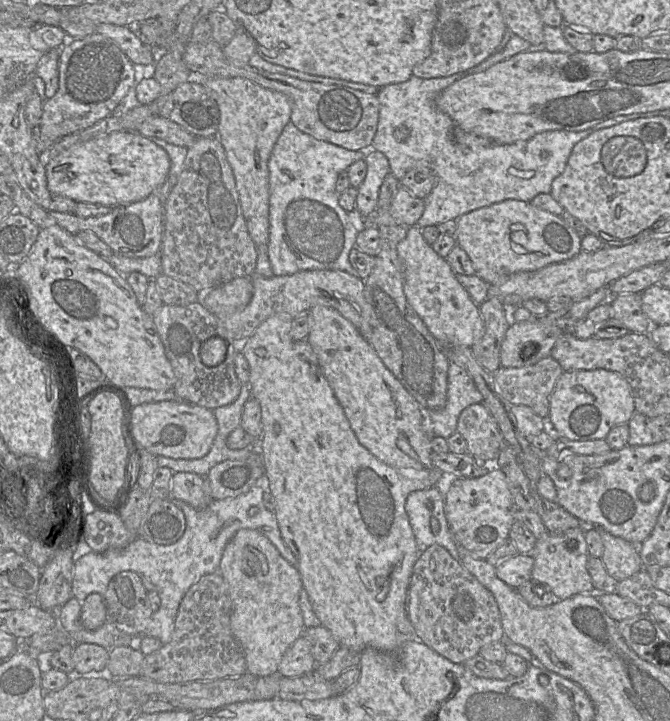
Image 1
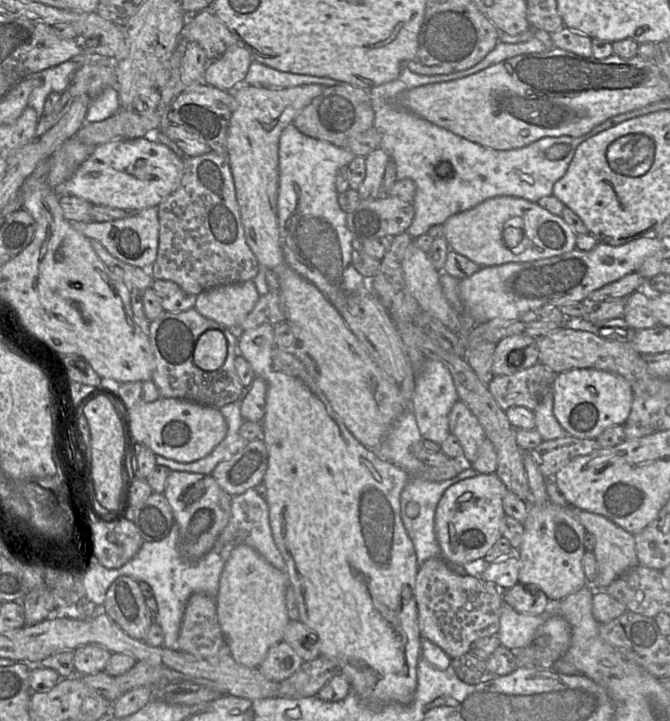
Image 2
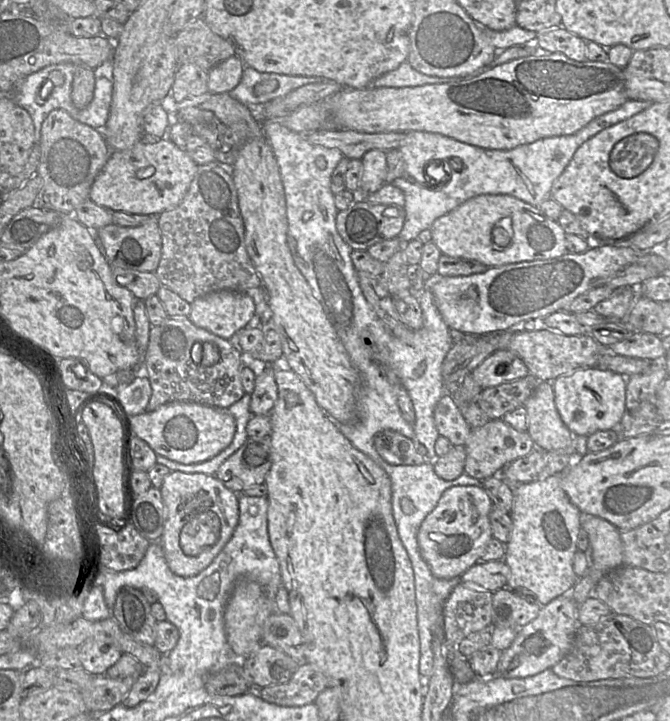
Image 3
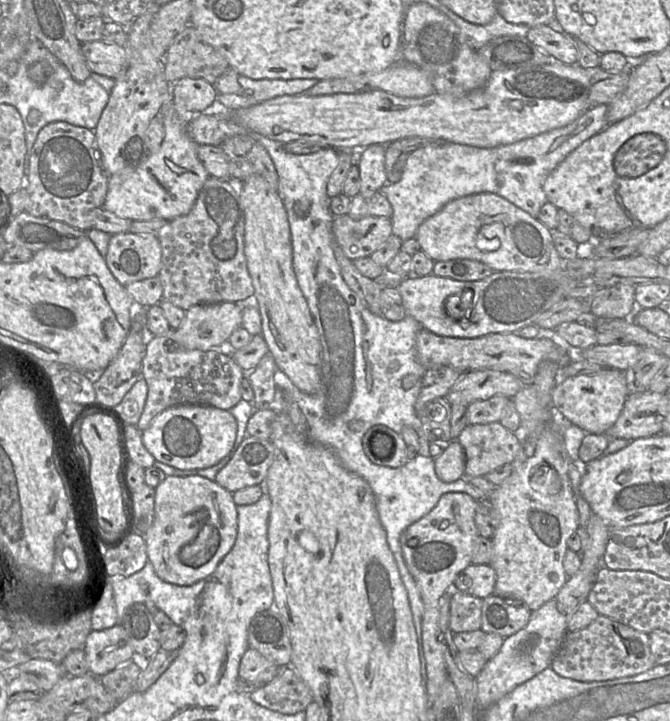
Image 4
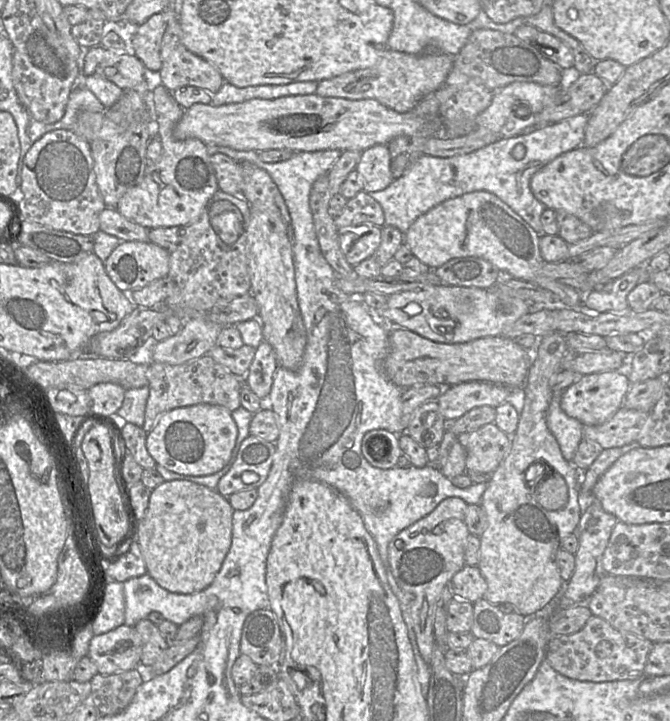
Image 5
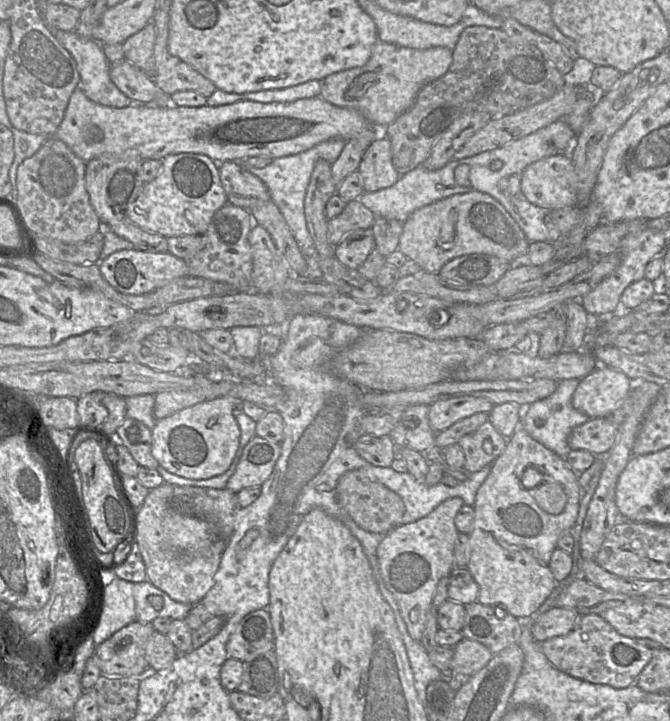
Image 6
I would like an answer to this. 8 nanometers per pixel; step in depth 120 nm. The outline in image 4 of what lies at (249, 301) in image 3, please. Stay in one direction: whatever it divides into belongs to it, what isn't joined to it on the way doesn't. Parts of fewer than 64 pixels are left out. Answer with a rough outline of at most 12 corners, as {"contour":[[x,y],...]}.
{"contour":[[241,303],[194,305],[175,330],[187,350],[218,348]]}

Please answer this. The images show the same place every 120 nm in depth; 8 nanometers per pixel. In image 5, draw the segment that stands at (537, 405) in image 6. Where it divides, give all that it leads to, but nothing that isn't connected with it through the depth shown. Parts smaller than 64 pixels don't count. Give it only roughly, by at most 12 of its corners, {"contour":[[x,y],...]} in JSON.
{"contour":[[554,393],[546,415],[563,457],[572,463],[584,424],[568,416]]}

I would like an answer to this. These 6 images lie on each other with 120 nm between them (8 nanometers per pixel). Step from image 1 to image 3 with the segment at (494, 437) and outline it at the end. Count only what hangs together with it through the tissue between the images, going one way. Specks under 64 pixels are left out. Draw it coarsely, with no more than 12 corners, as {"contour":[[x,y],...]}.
{"contour":[[449,393],[434,422],[453,446],[465,445],[471,427]]}

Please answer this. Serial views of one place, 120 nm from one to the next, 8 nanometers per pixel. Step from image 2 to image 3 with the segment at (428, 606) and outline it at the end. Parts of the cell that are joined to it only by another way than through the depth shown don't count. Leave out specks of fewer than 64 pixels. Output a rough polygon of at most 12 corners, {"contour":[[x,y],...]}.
{"contour":[[453,588],[443,604],[445,639],[457,646],[493,626],[493,592]]}

